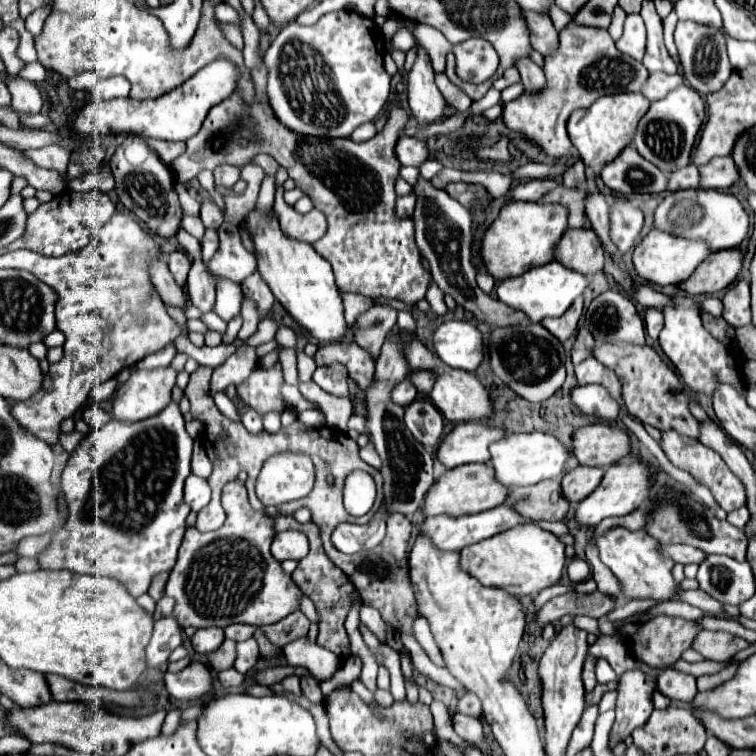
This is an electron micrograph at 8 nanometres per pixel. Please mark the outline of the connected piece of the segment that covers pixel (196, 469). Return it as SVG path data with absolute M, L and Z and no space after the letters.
M200 438L195 439L194 442L191 470L193 474L197 474L203 480L207 480L211 476L211 472L213 472L213 466L211 466L211 461L206 454Z

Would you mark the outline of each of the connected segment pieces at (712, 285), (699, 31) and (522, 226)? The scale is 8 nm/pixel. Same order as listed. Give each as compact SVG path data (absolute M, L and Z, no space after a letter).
M743 248L717 250L697 268L697 274L681 282L679 288L687 294L715 294L719 290L725 290L739 276L743 268L743 258Z
M677 22L675 44L679 48L683 76L693 90L697 90L701 96L707 96L707 94L723 88L723 84L727 82L727 78L731 74L731 64L729 64L725 40L721 34L717 34L713 28L701 26L697 22Z
M509 202L501 208L497 220L485 230L485 238L481 240L481 256L485 262L485 268L489 270L495 280L505 280L523 274L525 270L533 266L543 266L547 262L553 262L555 258L555 246L569 228L569 210L561 204L545 204L545 202Z

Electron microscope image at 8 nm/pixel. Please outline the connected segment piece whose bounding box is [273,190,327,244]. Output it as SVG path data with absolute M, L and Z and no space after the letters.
M281 190L275 194L275 208L273 210L277 210L275 214L279 218L279 226L287 238L313 244L317 238L321 238L321 234L325 234L325 224L327 224L325 216L317 208L313 208L307 214L295 212L293 206L289 206L283 200Z

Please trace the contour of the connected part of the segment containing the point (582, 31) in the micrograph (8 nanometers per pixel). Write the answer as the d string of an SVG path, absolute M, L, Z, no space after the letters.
M569 22L561 32L559 32L559 46L553 54L545 56L545 88L537 90L537 92L525 92L519 98L505 102L503 104L503 124L511 130L511 132L519 132L527 142L539 146L547 156L561 160L561 158L569 158L573 144L567 138L565 132L565 124L567 118L573 110L577 108L589 108L593 100L597 100L599 96L605 94L619 94L619 92L639 92L641 86L645 84L645 78L649 76L645 66L639 66L637 60L621 54L615 48L613 38L609 36L607 30L593 30L587 26L577 26L573 22Z

